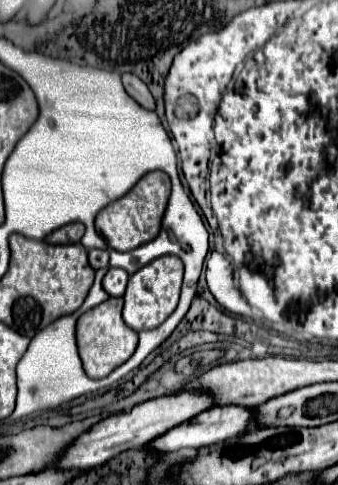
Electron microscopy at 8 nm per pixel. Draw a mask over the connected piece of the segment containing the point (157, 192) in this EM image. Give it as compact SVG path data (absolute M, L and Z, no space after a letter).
M151 171L151 173L143 175L127 195L113 201L103 211L99 211L99 215L95 219L95 227L101 233L101 237L107 241L107 247L115 249L115 251L131 251L131 249L155 239L155 235L161 229L161 219L163 219L163 211L167 207L169 193L171 193L171 181L169 181L167 173Z

